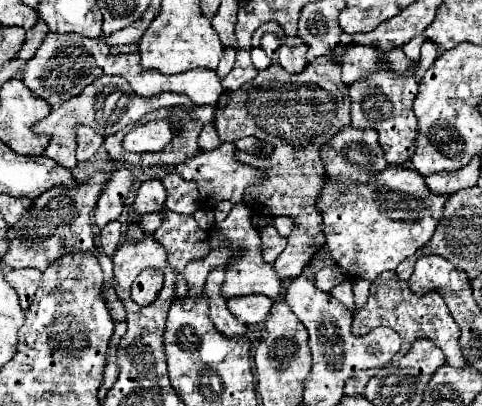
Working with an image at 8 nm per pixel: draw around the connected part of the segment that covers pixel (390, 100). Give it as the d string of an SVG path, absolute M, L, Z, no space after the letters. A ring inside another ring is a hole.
M383 64L375 74L369 74L367 80L353 82L349 86L351 96L351 126L353 128L375 128L379 132L379 142L385 150L385 158L389 164L403 164L415 152L415 136L417 136L417 118L411 110L411 104L417 96L417 82L413 74L395 76Z

